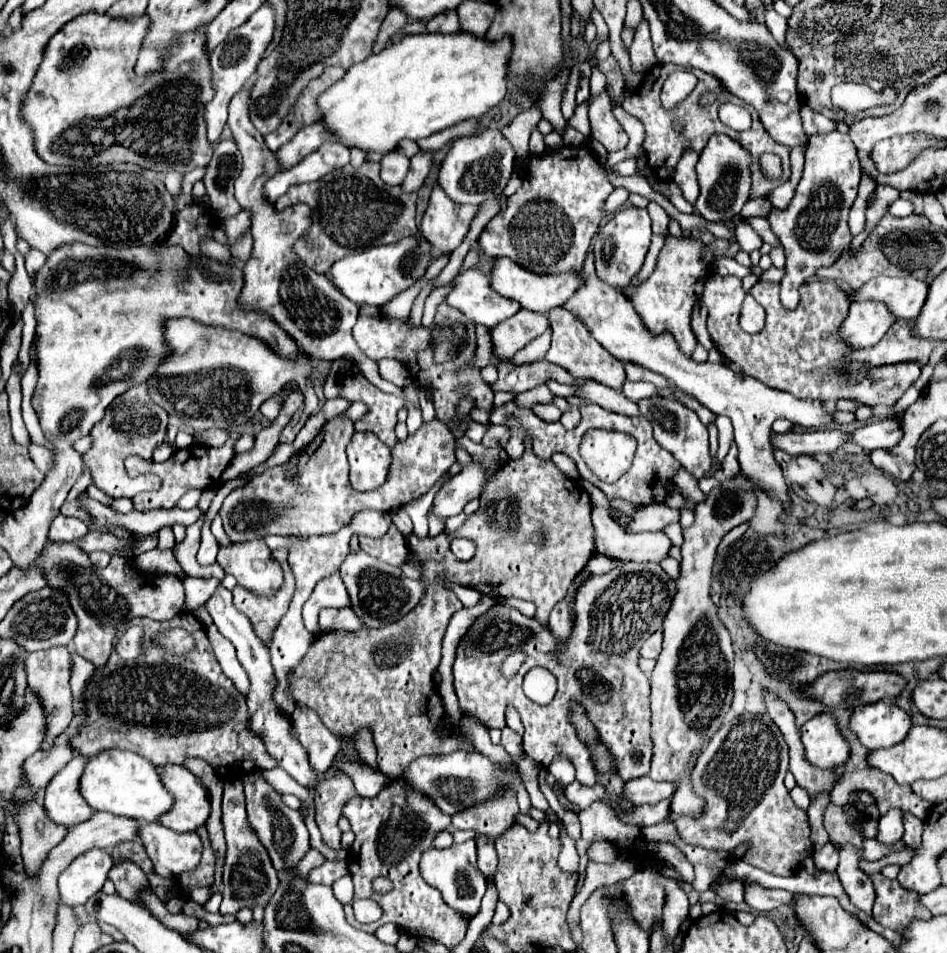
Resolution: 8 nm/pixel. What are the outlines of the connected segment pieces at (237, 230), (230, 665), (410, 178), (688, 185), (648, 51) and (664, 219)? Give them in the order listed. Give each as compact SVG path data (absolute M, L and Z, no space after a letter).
M240 209L238 215L234 215L230 219L224 219L224 223L226 223L226 235L228 235L230 245L232 245L238 239L238 235L242 235L244 231L250 229L250 211Z
M210 625L206 629L206 633L208 633L208 639L210 639L210 645L214 647L214 655L216 655L218 663L220 663L222 671L236 683L236 689L242 695L246 695L248 693L248 675L246 675L246 671L242 669L242 665L236 659L234 645L224 635L220 635L214 625Z
M418 151L412 159L410 159L410 171L402 183L404 191L416 191L422 187L422 183L426 181L430 169L432 169L432 151Z
M686 149L672 175L672 181L682 189L684 199L690 203L694 203L698 197L698 181L696 181L696 171L694 171L696 161L698 161L698 153Z
M642 21L638 25L638 29L636 29L636 33L634 33L634 41L630 45L630 57L632 57L634 71L646 73L654 65L658 65L658 59L656 59L654 49L652 49L650 31L648 31L648 23L646 21Z
M650 201L646 209L648 209L650 219L652 219L652 231L654 233L668 233L668 221L670 221L668 213L654 201Z

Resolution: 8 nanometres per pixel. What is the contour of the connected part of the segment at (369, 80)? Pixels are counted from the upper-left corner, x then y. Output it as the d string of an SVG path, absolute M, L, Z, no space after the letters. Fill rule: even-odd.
M466 31L454 35L442 33L418 33L406 35L380 53L372 53L358 65L352 65L346 75L318 97L318 105L324 115L324 125L338 137L346 147L360 147L364 151L388 153L396 149L400 139L420 139L432 133L444 131L460 121L482 117L506 97L506 83L510 75L512 35L504 35L498 41L476 37Z

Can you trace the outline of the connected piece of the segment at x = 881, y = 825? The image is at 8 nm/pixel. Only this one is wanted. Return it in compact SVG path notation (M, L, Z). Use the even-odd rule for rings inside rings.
M890 809L884 817L878 821L878 833L876 841L882 845L894 845L902 837L902 811Z

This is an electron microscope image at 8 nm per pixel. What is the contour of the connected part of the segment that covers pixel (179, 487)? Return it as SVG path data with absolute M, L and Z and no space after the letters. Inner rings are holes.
M230 433L230 439L222 445L222 447L204 447L204 445L190 445L186 449L178 449L168 461L164 463L156 463L156 461L146 461L146 459L138 459L138 457L130 457L126 459L126 469L128 471L142 471L142 473L154 473L162 479L162 487L158 491L150 491L150 493L138 493L132 501L136 511L150 511L150 509L172 509L176 505L176 501L196 483L218 483L222 471L226 469L226 465L230 463L230 459L234 457L232 445L234 441L240 437L240 433Z

